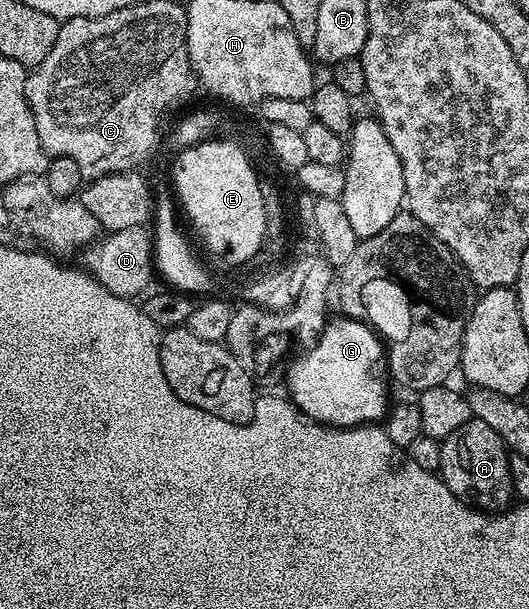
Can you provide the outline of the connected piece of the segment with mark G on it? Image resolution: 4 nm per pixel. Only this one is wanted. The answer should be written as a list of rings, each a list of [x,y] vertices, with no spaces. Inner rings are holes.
[[[340,319],[330,324],[328,321],[306,351],[310,352],[290,366],[287,396],[303,414],[319,424],[334,428],[369,426],[380,421],[387,412],[387,368],[383,363],[383,340],[360,320]]]

